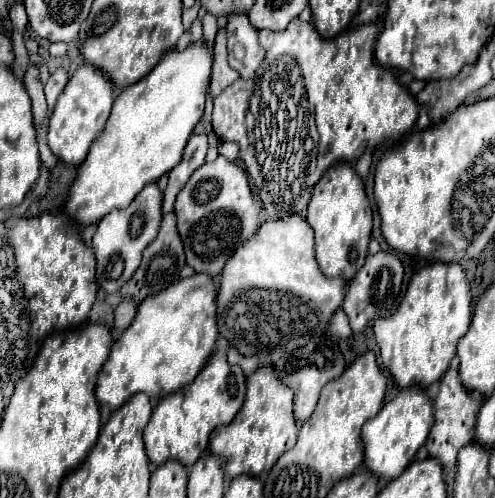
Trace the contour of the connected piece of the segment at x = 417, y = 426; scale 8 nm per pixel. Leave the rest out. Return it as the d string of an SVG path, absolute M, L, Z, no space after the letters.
M410 387L402 389L396 399L388 401L376 417L372 417L362 427L362 445L364 445L364 465L370 473L380 479L396 479L408 463L412 463L416 451L424 445L428 431L432 427L432 401L422 389Z

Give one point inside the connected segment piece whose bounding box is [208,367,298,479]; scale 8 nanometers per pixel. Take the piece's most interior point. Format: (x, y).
(264, 428)

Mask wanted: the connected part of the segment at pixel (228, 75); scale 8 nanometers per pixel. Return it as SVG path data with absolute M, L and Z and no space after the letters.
M218 31L216 45L214 45L214 63L212 63L212 79L210 79L210 93L212 97L220 95L224 87L236 81L240 75L228 65L226 61L226 31Z

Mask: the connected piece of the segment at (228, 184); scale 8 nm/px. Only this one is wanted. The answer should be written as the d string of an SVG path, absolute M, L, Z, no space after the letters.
M218 155L216 161L198 167L174 203L176 227L184 243L186 263L194 267L196 273L206 273L210 277L220 275L232 251L260 227L260 211L262 205L252 195L248 175L240 165Z

